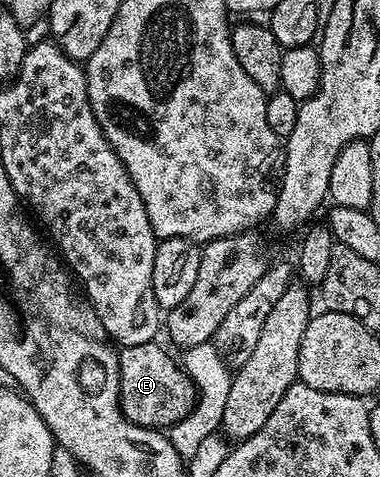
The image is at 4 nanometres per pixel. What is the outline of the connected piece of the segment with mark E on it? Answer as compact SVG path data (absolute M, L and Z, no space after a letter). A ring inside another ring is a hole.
M160 342L120 348L120 408L130 422L143 428L167 430L192 413L197 390L183 367Z

